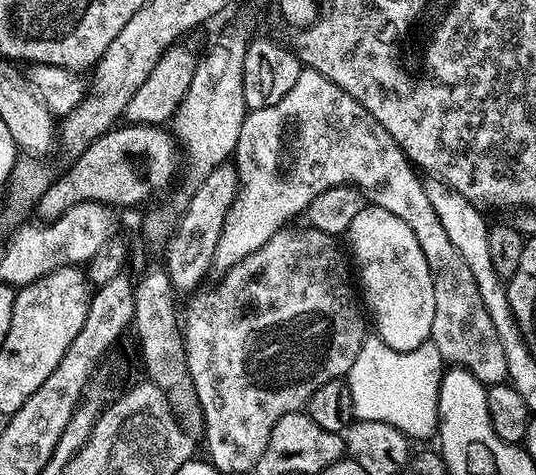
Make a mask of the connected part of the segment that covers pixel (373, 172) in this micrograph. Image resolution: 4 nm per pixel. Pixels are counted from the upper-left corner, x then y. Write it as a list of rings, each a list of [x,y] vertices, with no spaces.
[[[301,69],[297,72],[295,85],[287,89],[278,103],[267,103],[263,109],[249,111],[243,121],[243,129],[239,129],[239,141],[235,152],[238,189],[233,199],[233,208],[227,213],[225,224],[219,235],[219,245],[215,249],[213,263],[228,269],[235,266],[243,257],[247,257],[263,245],[273,234],[286,226],[295,215],[308,208],[309,203],[332,187],[354,185],[359,188],[372,206],[382,207],[395,217],[407,221],[411,225],[411,233],[415,233],[415,241],[419,241],[419,249],[423,249],[423,257],[427,257],[427,265],[431,269],[433,288],[435,289],[435,321],[431,341],[435,349],[439,349],[442,360],[446,364],[462,371],[469,371],[477,380],[486,385],[504,383],[509,378],[507,373],[507,356],[503,353],[503,344],[499,341],[499,333],[491,321],[491,313],[479,295],[479,285],[475,285],[475,277],[471,277],[471,269],[467,269],[467,261],[459,257],[459,249],[451,245],[439,217],[435,217],[435,209],[431,209],[431,201],[427,201],[425,183],[416,175],[414,164],[410,162],[400,145],[351,97],[342,87],[335,85],[323,73]]]

